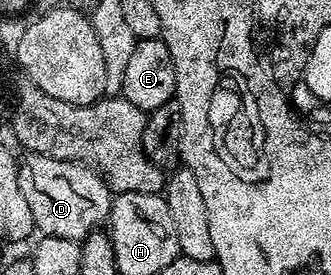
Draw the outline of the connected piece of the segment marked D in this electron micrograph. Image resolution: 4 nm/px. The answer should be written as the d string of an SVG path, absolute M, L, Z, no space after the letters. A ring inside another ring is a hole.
M27 151L18 158L19 182L21 191L25 195L25 200L29 202L29 211L33 211L33 223L36 230L42 236L56 236L57 239L67 239L75 242L82 242L84 237L96 232L99 225L108 220L111 216L112 190L106 181L85 165L80 165L77 161L62 161L56 157L51 157L48 153L37 153Z

